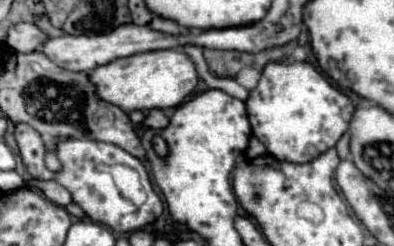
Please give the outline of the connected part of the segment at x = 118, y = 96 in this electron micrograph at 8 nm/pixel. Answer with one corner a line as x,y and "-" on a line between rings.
155,50
133,54
129,58
117,58
109,64
95,68
89,74
95,86
95,94
109,104
123,108
123,112
151,110
151,108
175,108
195,88
197,72
193,62
181,50

